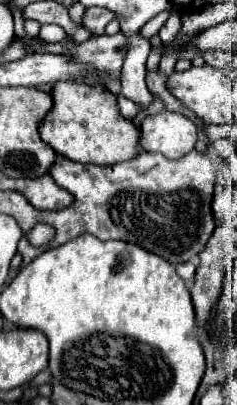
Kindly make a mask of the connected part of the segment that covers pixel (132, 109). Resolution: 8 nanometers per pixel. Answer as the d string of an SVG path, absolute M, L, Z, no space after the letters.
M117 95L117 99L119 99L121 115L123 115L125 119L133 119L137 113L141 113L141 111L143 111L139 103L133 103L131 99L127 99L127 97L123 97L123 95Z

